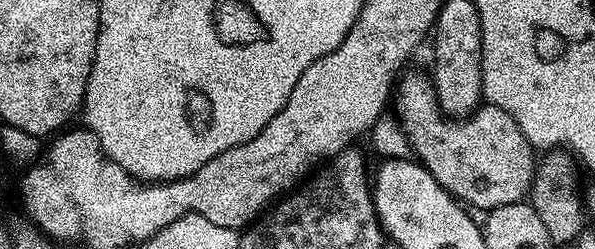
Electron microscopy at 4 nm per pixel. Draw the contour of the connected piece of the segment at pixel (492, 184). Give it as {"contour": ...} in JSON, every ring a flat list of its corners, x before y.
{"contour":[[409,71,397,80,392,92,392,115,417,162,436,177,449,195,471,208,479,207,482,213,523,202,534,181,536,151,520,133,520,125,491,103,465,117,447,117,434,92,433,78,427,72]]}

